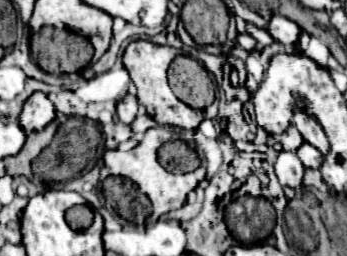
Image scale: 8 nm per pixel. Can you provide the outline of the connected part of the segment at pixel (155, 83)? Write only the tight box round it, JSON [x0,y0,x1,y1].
[123,40,205,130]

